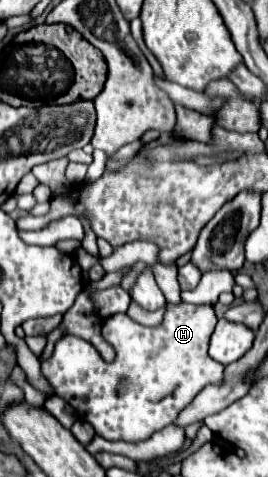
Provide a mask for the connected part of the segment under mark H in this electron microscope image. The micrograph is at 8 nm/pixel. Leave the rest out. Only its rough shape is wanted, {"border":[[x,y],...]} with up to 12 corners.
{"border":[[213,305],[61,337],[41,373],[109,441],[171,425],[225,365]]}

